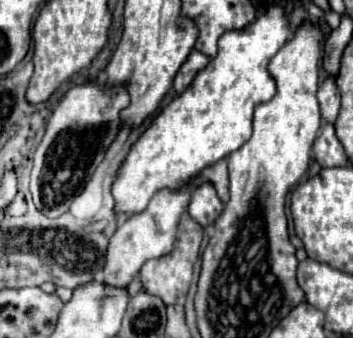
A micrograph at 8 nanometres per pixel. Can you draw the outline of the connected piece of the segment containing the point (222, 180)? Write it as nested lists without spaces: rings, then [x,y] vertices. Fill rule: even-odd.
[[[226,159],[218,161],[214,167],[208,167],[206,171],[202,171],[202,175],[192,183],[192,187],[196,187],[198,183],[202,183],[204,179],[210,179],[218,191],[218,197],[228,203],[228,167],[226,167]]]

